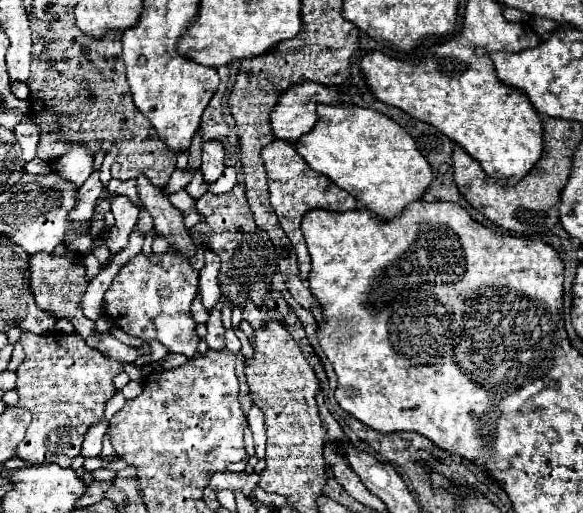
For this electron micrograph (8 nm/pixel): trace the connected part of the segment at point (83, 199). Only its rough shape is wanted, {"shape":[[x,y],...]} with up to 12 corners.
{"shape":[[98,171],[80,187],[72,221],[84,225],[94,215],[96,199],[102,193]]}

